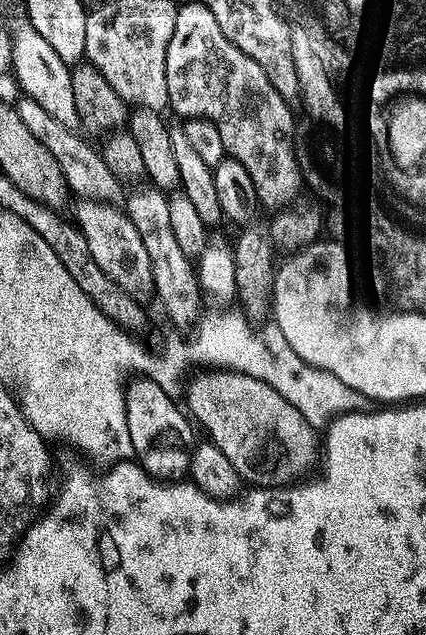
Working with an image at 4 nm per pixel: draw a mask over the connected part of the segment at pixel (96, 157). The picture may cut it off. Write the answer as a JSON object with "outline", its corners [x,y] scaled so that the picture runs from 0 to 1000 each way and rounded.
{"outline":[[[54,154],[47,159],[40,169],[49,180],[49,192],[59,192],[59,198],[68,198],[68,206],[94,224],[106,224],[115,243],[134,249],[134,261],[143,261],[143,274],[153,274],[160,298],[174,307],[178,302],[185,315],[225,315],[239,321],[286,323],[293,315],[293,293],[275,280],[275,274],[265,274],[265,268],[246,261],[239,238],[225,228],[221,233],[218,228],[202,227],[214,224],[197,219],[176,202],[157,202],[143,192],[134,192],[134,186],[124,186],[124,180],[115,180],[115,173],[103,173],[85,157]]]}

